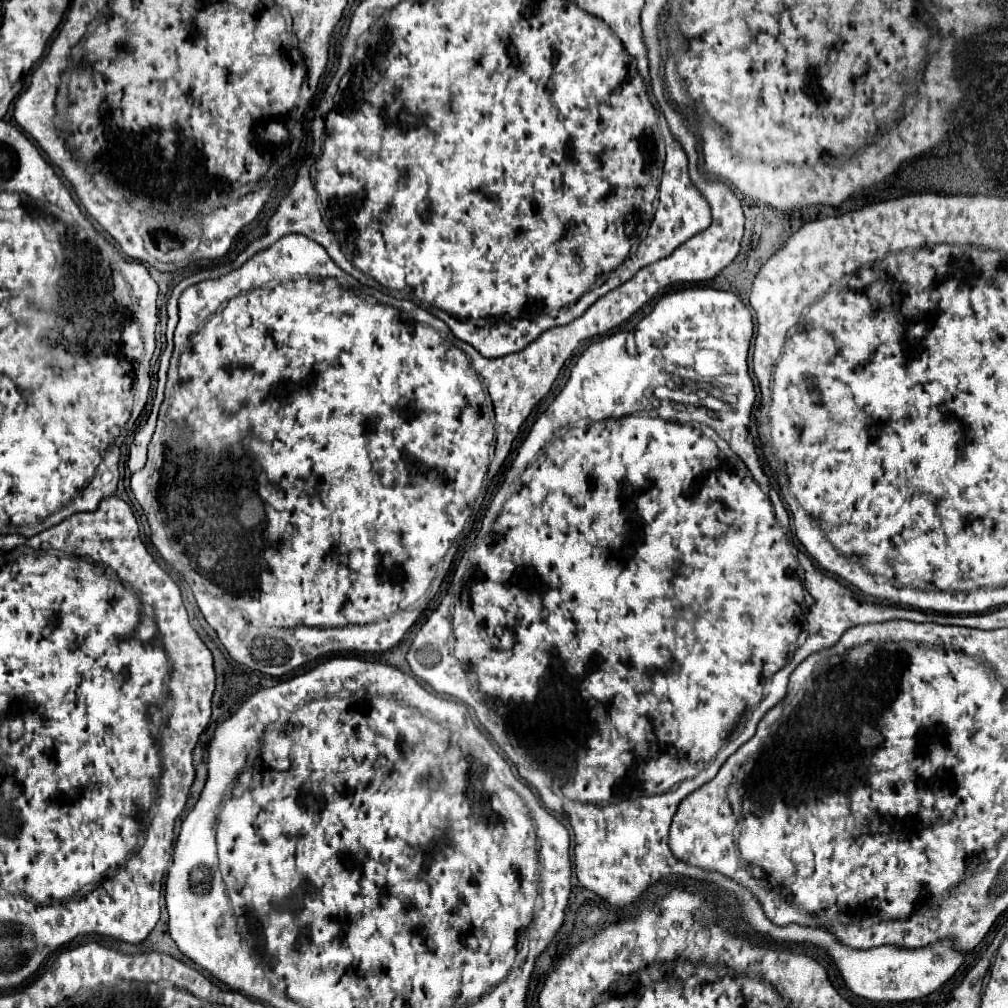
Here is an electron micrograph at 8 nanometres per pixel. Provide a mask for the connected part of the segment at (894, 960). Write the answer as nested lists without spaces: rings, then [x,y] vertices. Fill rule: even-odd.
[[[705,873],[707,881],[713,881],[721,887],[725,887],[727,891],[735,893],[741,901],[743,907],[743,917],[745,921],[759,933],[765,933],[777,941],[795,941],[795,943],[803,943],[803,941],[811,941],[815,945],[823,945],[827,947],[829,955],[835,959],[839,973],[845,981],[845,985],[859,997],[869,999],[869,1001],[915,1001],[921,999],[933,991],[937,991],[943,983],[947,983],[955,971],[963,965],[967,953],[957,951],[953,941],[949,939],[941,939],[933,945],[927,947],[919,947],[919,949],[905,949],[905,947],[897,947],[897,945],[881,945],[881,947],[873,947],[873,949],[851,949],[843,943],[837,941],[837,937],[833,933],[829,933],[827,929],[821,927],[803,927],[803,925],[785,925],[779,927],[775,923],[771,923],[761,907],[761,903],[757,901],[757,897],[753,893],[749,893],[747,887],[739,885],[737,881],[721,875],[721,873]]]

